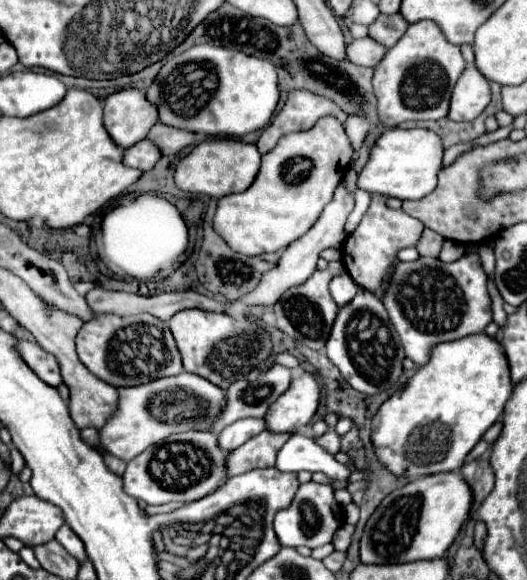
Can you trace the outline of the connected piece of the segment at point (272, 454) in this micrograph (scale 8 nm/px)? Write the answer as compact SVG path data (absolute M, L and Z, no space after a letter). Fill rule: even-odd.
M263 431L235 449L227 459L227 475L241 475L251 469L265 469L275 465L277 451L291 437L291 433Z

